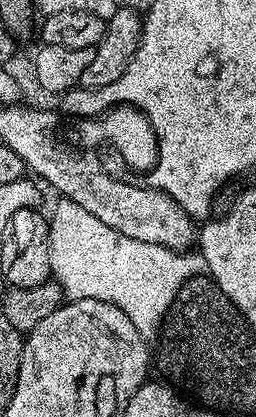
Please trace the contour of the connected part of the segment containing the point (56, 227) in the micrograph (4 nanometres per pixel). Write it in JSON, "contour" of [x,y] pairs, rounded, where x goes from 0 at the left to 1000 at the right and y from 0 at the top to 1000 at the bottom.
{"contour":[[[266,480],[227,487],[191,523],[191,645],[211,679],[234,688],[234,703],[270,719],[352,715],[449,729],[449,739],[484,748],[496,767],[527,777],[527,787],[566,813],[594,813],[594,801],[602,808],[625,794],[645,751],[707,683],[730,669],[789,655],[789,621],[754,604],[656,600],[621,585],[559,585],[559,576],[512,576],[512,566],[480,566],[480,556],[418,547],[402,528],[371,528],[371,518],[340,508],[340,499],[309,499],[309,489]]]}

